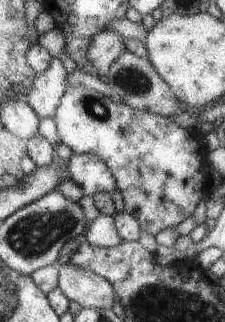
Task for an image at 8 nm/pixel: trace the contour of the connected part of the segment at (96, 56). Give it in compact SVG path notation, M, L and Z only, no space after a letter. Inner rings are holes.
M107 30L92 37L86 56L94 67L95 75L106 79L112 62L127 50L123 39L118 33Z

